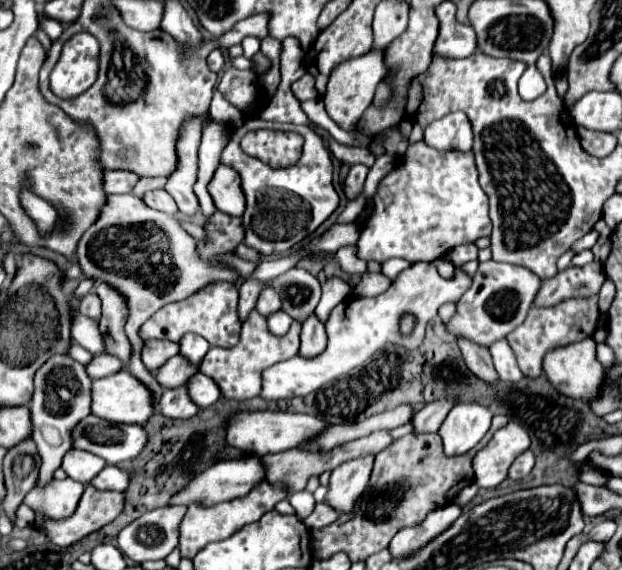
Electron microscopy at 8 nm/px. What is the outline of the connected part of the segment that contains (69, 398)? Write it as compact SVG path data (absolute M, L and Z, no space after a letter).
M53 356L35 374L35 394L29 408L33 420L33 442L37 444L37 454L41 458L39 488L53 480L53 472L61 468L63 454L71 450L71 430L91 414L91 382L93 380L85 372L85 366L71 356Z

